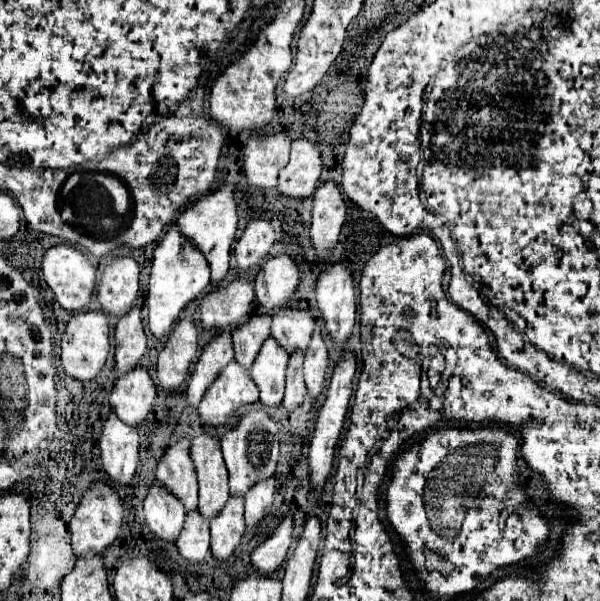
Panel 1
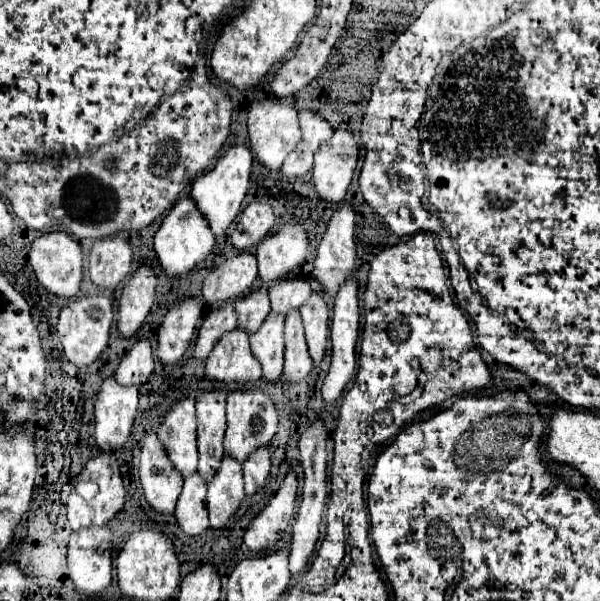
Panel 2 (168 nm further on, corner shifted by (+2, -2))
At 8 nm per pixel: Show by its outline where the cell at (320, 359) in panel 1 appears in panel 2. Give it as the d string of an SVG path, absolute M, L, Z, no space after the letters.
M313 293L309 297L309 301L303 305L301 317L303 317L309 355L311 355L313 363L319 365L323 361L325 349L327 349L327 329L329 329L327 301L321 295Z

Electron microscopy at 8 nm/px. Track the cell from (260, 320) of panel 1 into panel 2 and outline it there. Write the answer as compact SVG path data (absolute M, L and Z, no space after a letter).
M261 287L245 297L239 297L235 301L235 313L237 313L237 325L247 331L247 335L255 333L263 321L267 319L271 307L269 307L269 295L267 289Z

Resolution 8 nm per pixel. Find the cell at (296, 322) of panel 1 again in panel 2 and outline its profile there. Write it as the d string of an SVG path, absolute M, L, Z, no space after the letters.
M293 279L293 281L281 281L269 287L269 299L271 299L271 311L287 315L289 311L299 311L303 303L309 299L311 287L305 279Z

